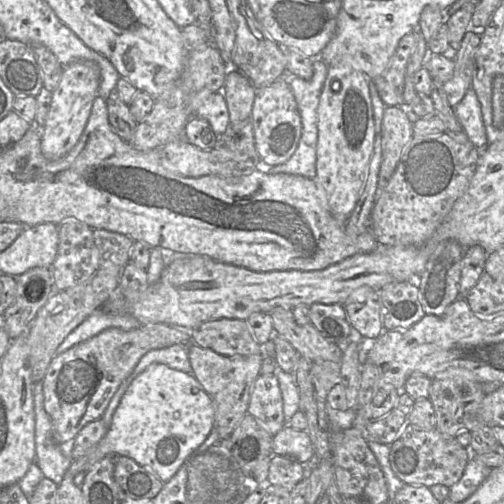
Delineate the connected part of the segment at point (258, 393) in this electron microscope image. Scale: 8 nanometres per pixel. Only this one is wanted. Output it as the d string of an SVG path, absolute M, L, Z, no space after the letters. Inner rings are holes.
M260 374L254 382L247 413L272 436L285 427L283 399L277 377Z

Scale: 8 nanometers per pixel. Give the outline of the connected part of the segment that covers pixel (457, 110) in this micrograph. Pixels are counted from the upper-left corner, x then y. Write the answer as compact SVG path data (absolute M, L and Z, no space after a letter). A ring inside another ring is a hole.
M472 87L468 88L462 100L453 107L453 111L468 139L480 150L487 147L481 105Z

